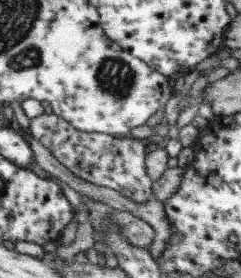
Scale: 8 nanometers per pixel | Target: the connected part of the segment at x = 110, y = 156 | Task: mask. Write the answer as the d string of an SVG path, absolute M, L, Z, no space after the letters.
M44 113L30 119L29 122L32 135L44 147L47 147L54 154L54 157L76 177L85 179L94 185L109 187L138 203L143 203L152 198L153 180L147 174L145 166L147 153L143 150L143 145L139 139L78 131L64 118L54 113Z

